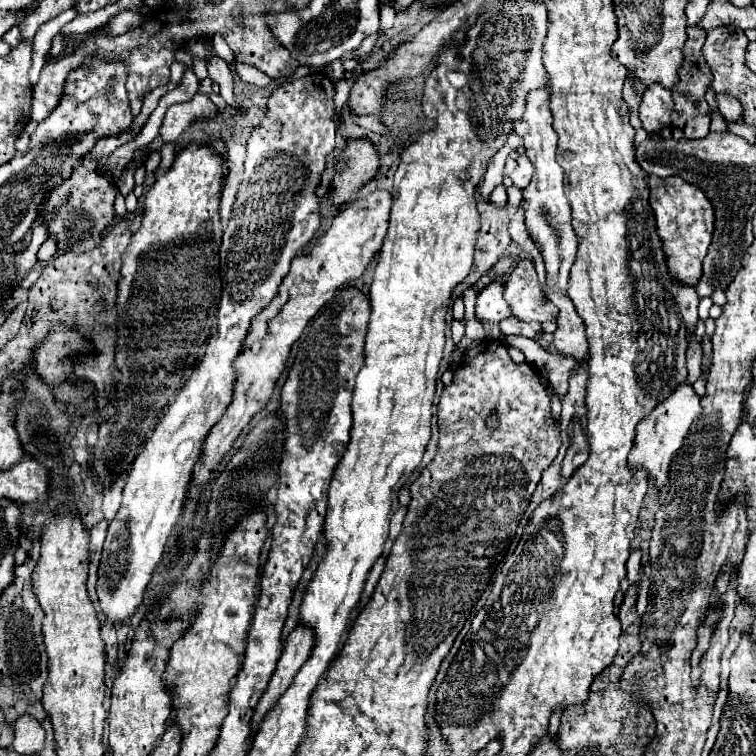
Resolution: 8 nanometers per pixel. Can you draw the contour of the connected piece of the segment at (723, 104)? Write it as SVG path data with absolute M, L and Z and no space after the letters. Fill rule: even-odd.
M718 95L716 101L718 101L718 107L724 113L724 117L742 117L742 113L744 113L742 105L736 99L732 99L730 95Z

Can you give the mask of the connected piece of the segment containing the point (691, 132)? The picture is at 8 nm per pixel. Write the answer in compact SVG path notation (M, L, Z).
M696 115L692 117L692 121L688 119L686 127L684 127L684 137L686 139L700 139L700 137L706 137L710 131L708 131L708 125L710 125L710 115Z

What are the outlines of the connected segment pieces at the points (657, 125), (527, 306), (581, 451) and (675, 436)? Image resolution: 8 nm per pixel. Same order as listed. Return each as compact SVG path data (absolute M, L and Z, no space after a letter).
M652 85L640 105L640 119L646 133L660 133L660 129L670 125L670 113L672 113L672 93L664 89L662 85Z
M528 259L520 261L512 275L508 275L504 297L512 313L522 321L556 321L556 305L540 291L534 263Z
M578 433L570 445L570 449L566 451L564 455L564 461L562 461L562 477L570 477L574 473L574 469L578 469L578 465L582 465L588 457L588 443L586 443L586 437L584 433Z
M684 381L680 383L674 393L658 403L650 415L646 415L638 425L636 425L636 441L634 447L628 455L628 463L632 467L642 467L656 483L658 489L662 489L668 483L668 471L670 471L670 463L676 455L676 451L684 445L684 439L690 433L692 423L698 419L698 415L702 413L702 405L700 405L700 397L696 395L696 391L692 389L692 383Z

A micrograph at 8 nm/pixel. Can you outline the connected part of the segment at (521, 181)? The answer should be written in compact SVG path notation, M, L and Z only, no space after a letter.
M526 155L518 157L518 167L512 171L512 183L516 187L526 187L532 177L532 163L528 161Z

